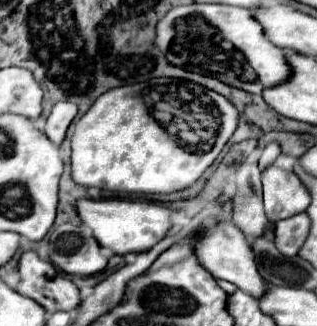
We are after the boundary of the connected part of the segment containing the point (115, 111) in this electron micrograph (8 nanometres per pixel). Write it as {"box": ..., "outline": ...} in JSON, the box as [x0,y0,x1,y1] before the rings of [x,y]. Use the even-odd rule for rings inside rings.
{"box":[71,84,237,194],"outline":[[[139,84],[111,88],[75,124],[71,138],[73,180],[81,186],[125,194],[167,194],[191,186],[211,166],[237,128],[237,110],[229,98],[223,98],[213,90],[203,90],[203,96],[203,106],[209,108],[209,128],[215,128],[217,140],[209,152],[195,154],[179,150],[173,138],[155,118],[151,118],[151,114],[147,114],[147,106],[143,106],[143,98],[139,98]],[[215,110],[219,112],[219,118],[215,116]]]}

